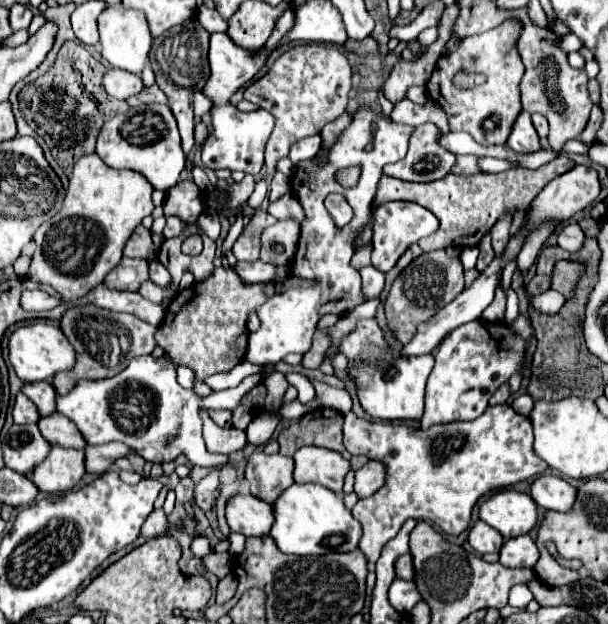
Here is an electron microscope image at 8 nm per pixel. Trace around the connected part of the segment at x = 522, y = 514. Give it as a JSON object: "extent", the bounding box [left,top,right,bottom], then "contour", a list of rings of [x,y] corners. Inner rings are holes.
{"extent":[478,491,538,539],"contour":[[[496,491],[488,497],[480,509],[478,517],[502,533],[504,539],[528,533],[538,523],[538,507],[528,493],[518,491]]]}

